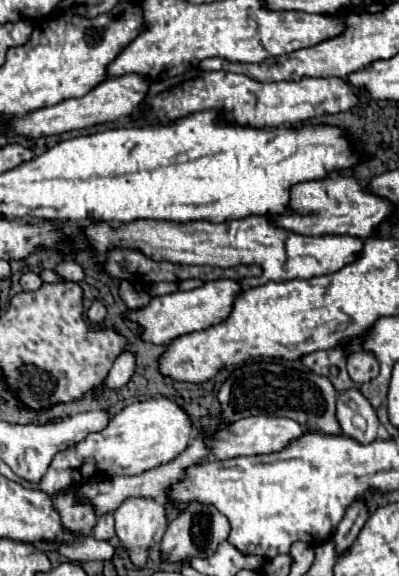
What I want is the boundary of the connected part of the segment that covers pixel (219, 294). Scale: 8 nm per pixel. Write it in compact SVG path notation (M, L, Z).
M221 279L221 281L209 281L199 289L193 291L175 291L173 295L163 295L163 297L153 297L149 305L137 307L137 309L127 309L125 319L131 323L137 323L143 331L139 335L141 341L155 343L155 345L165 345L171 339L207 329L215 323L221 323L227 319L233 307L233 299L241 293L241 285L231 279Z

